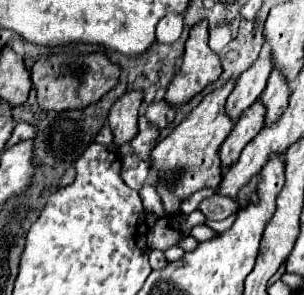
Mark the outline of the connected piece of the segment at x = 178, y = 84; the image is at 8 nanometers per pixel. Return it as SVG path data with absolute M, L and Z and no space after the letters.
M199 22L199 26L189 32L189 38L185 42L183 66L179 74L171 80L165 96L167 104L171 104L173 108L181 108L195 94L203 92L207 84L215 82L221 76L219 56L211 52L211 48L207 46L207 38L207 22Z

